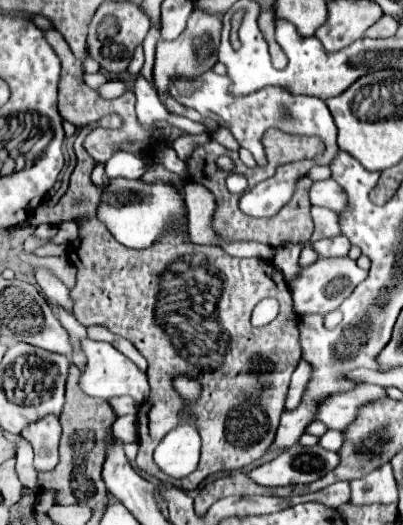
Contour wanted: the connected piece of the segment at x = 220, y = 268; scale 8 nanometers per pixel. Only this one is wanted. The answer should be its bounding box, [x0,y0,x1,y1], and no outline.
[34,127,302,491]

